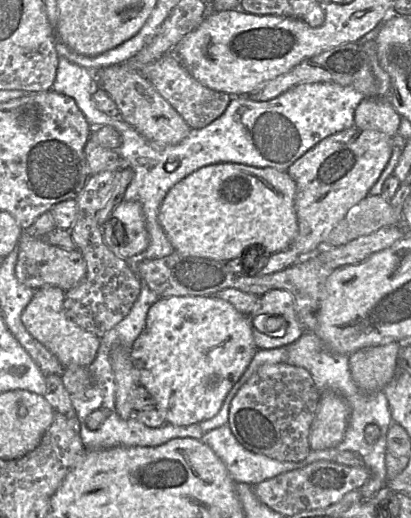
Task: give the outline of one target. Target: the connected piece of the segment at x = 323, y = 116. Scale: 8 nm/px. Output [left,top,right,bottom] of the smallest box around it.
[52,56,365,259]

